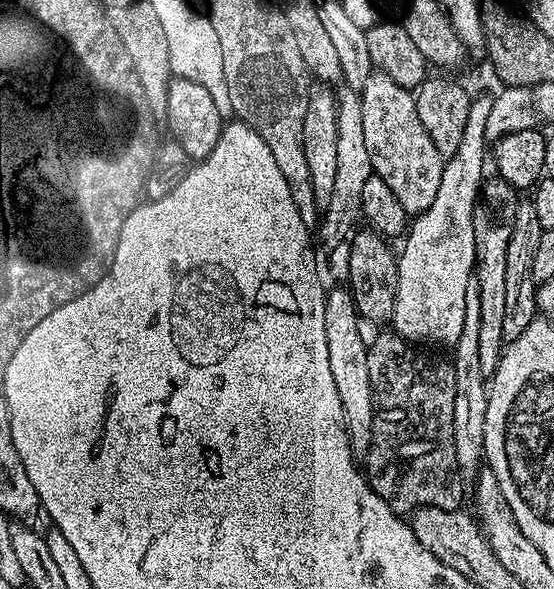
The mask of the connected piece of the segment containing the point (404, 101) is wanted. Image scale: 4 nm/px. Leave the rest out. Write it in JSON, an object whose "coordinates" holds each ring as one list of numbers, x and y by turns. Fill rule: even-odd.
{"coordinates":[[374,72,363,91,359,93,362,108,362,127,370,164,379,178,398,196,402,208,410,216,421,214,434,196,438,196,438,184,442,184,445,159,434,148,434,140,426,136,422,120,418,120,418,108,413,91,402,88,390,80,390,76]]}

